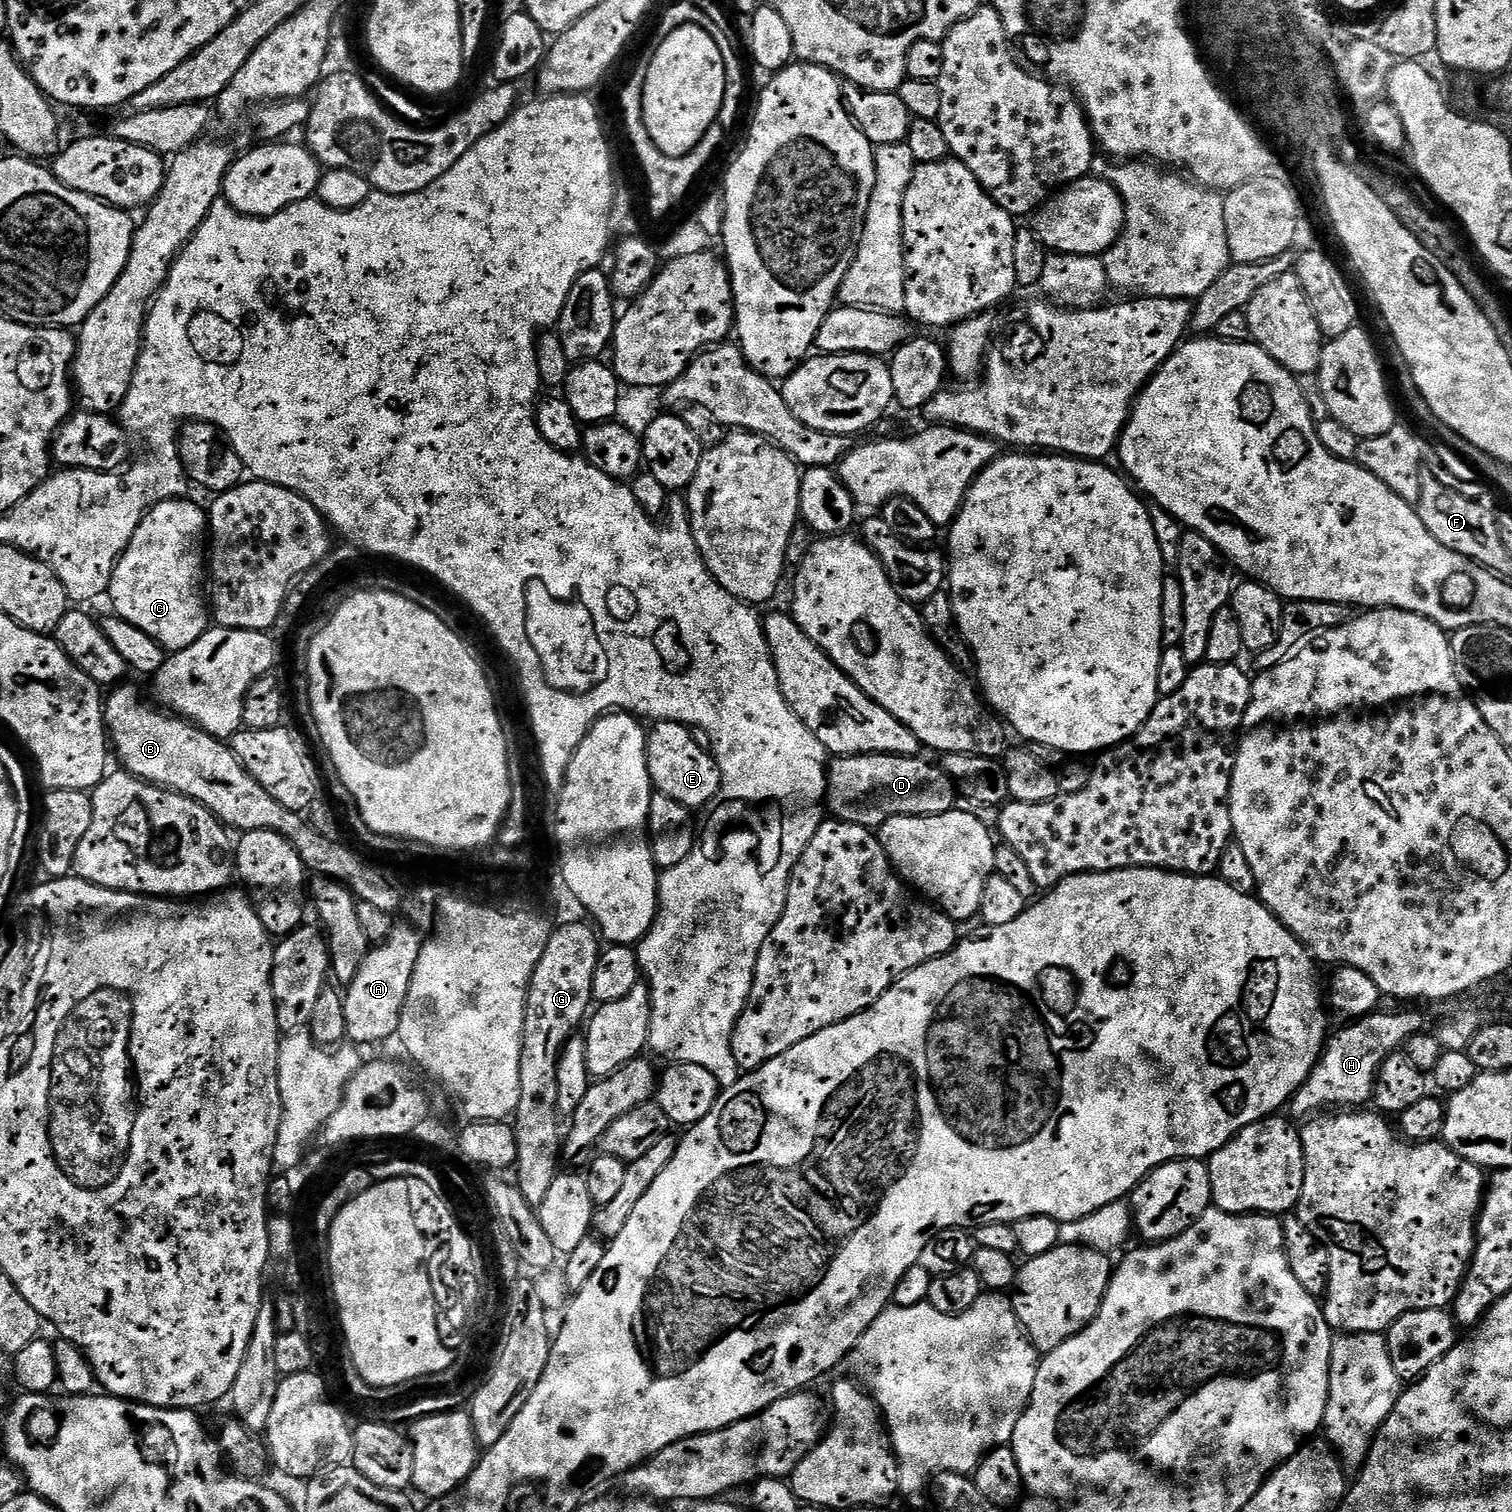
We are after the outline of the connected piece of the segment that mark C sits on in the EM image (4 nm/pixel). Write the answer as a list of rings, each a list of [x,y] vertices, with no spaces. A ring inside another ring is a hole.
[[[181,498],[179,500],[163,500],[158,502],[151,508],[142,518],[142,522],[138,526],[138,530],[134,530],[134,538],[130,538],[130,542],[126,546],[126,550],[116,561],[116,569],[112,575],[112,581],[108,587],[107,595],[112,596],[111,611],[115,615],[120,616],[126,622],[130,622],[130,626],[138,626],[138,630],[150,634],[150,638],[154,638],[154,642],[158,642],[169,653],[180,652],[186,646],[190,646],[194,642],[198,642],[198,638],[202,638],[202,634],[207,632],[210,627],[210,600],[206,595],[206,537],[209,535],[208,512],[200,509],[198,505],[192,501],[192,498]]]

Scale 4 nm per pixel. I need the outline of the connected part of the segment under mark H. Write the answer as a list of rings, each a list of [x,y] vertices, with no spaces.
[[[1377,1010],[1371,1016],[1349,1023],[1337,1036],[1335,1033],[1327,1041],[1324,1055],[1290,1101],[1293,1117],[1308,1118],[1321,1110],[1332,1110],[1337,1106],[1364,1106],[1367,1100],[1369,1103],[1373,1099],[1376,1075],[1384,1059],[1407,1045],[1410,1037],[1426,1028],[1420,1012],[1384,1011]]]

